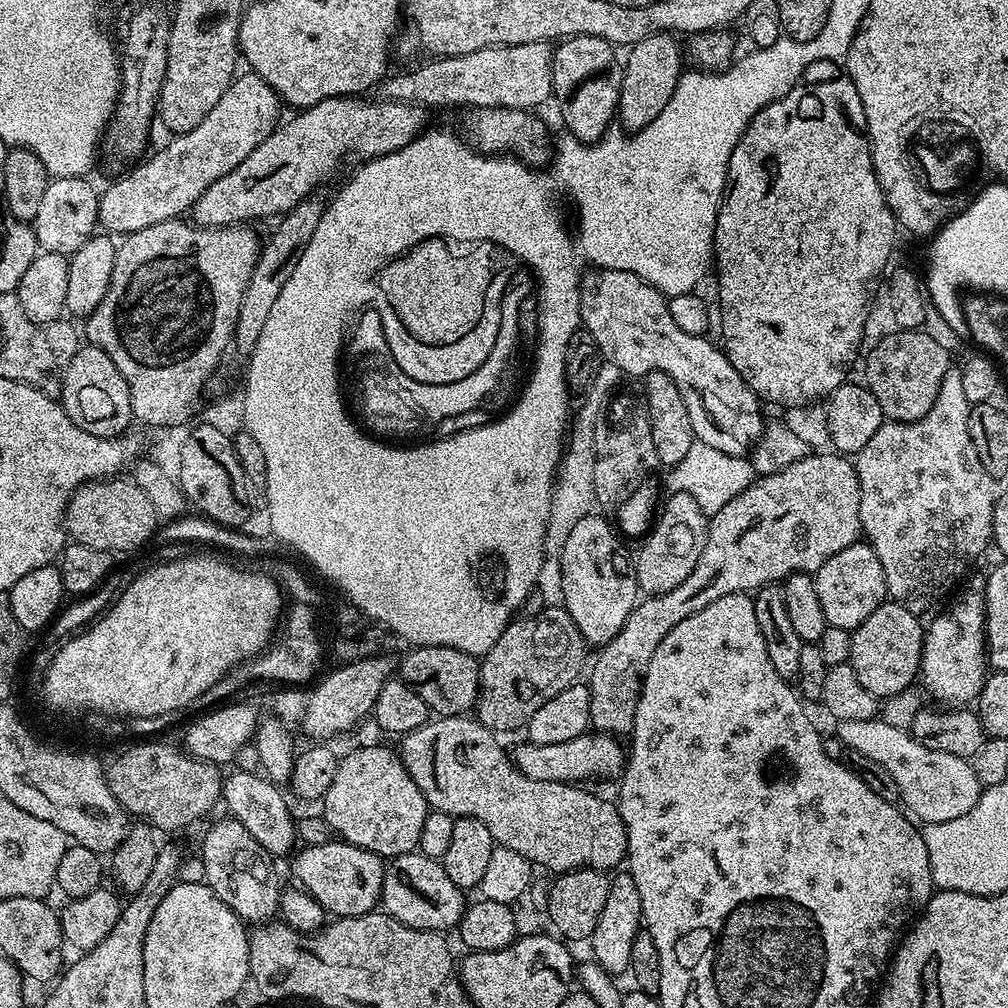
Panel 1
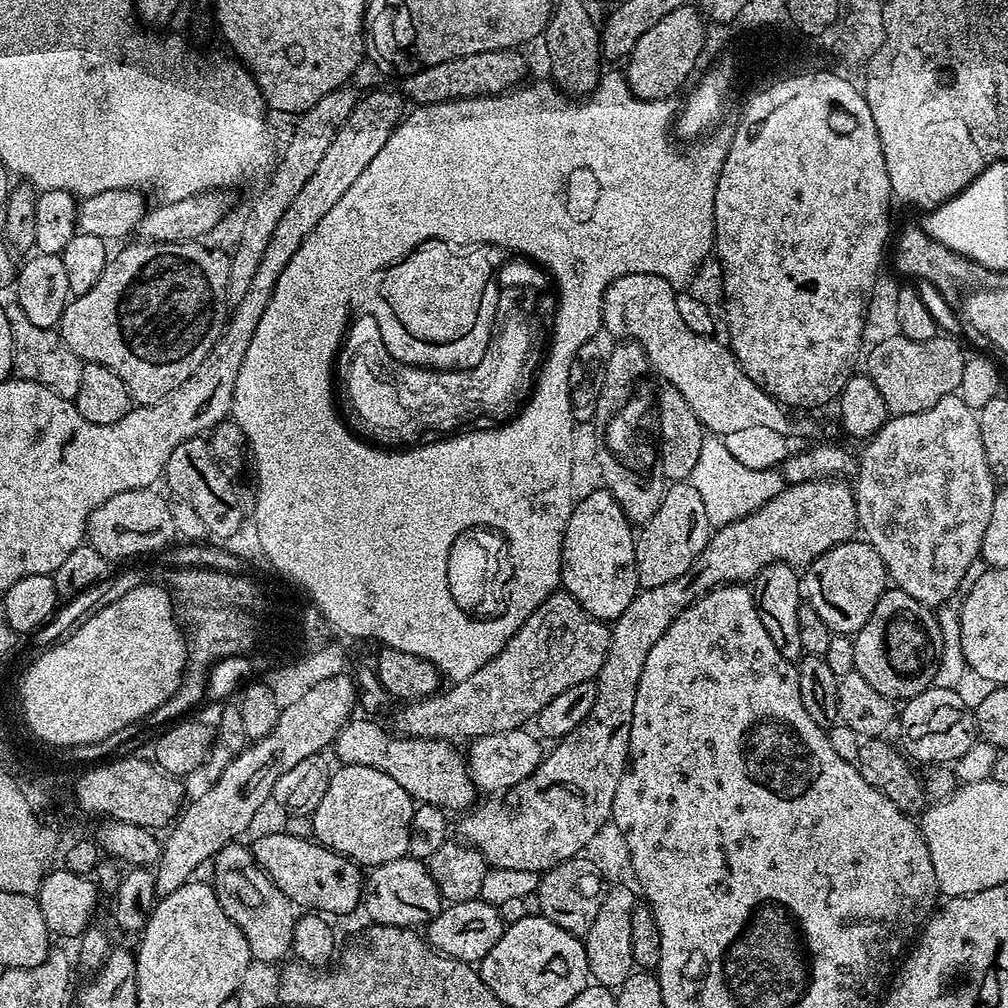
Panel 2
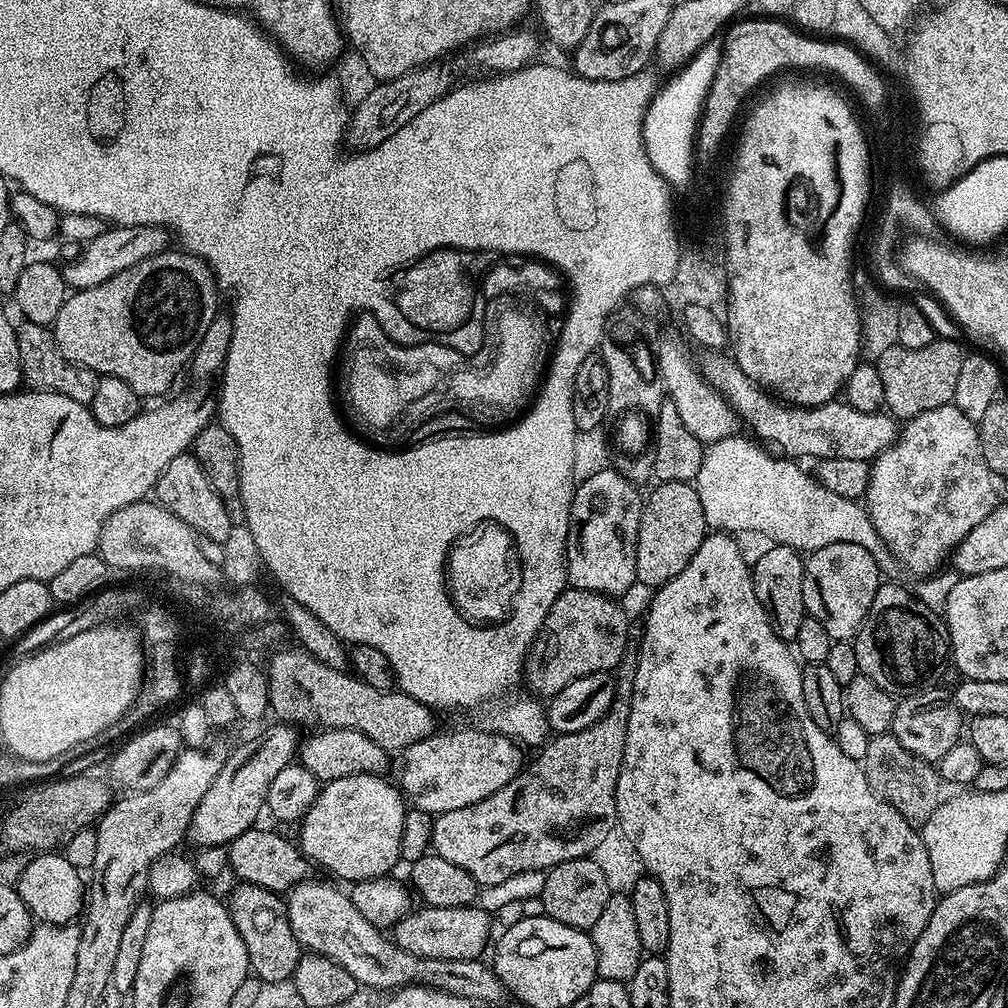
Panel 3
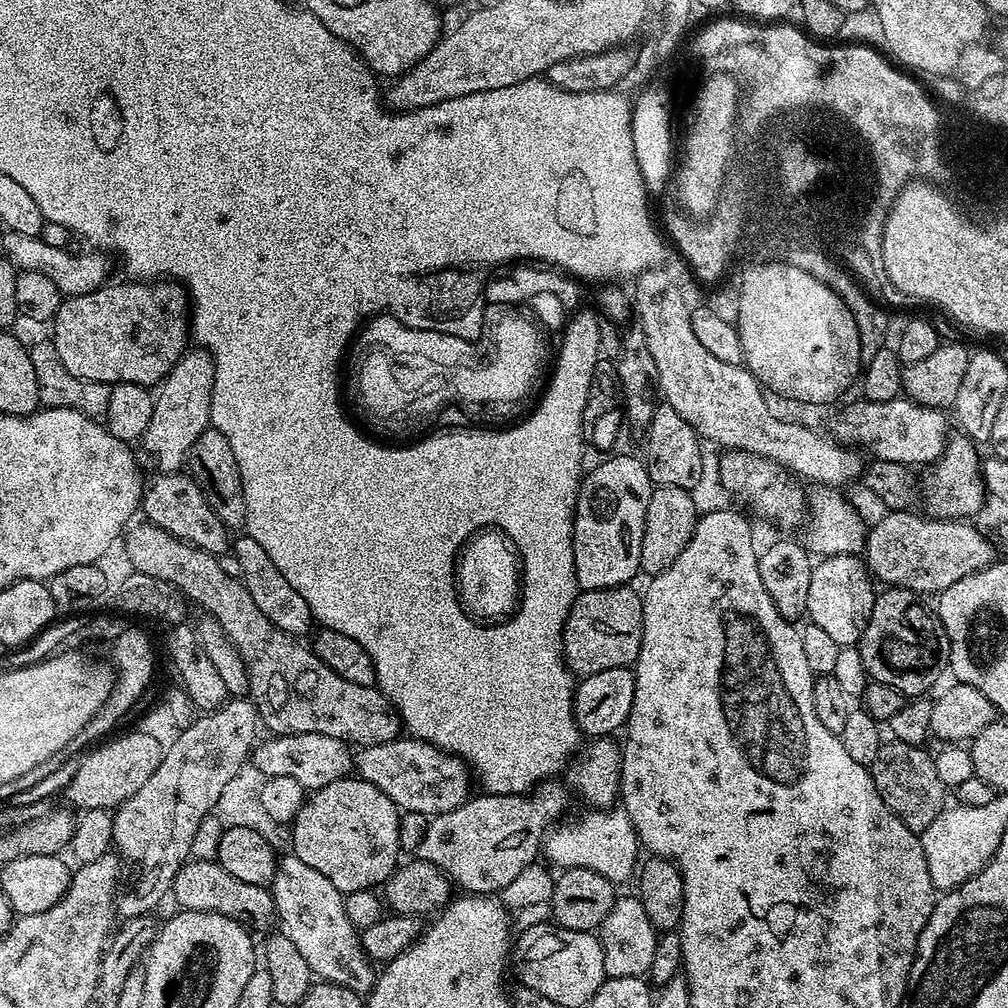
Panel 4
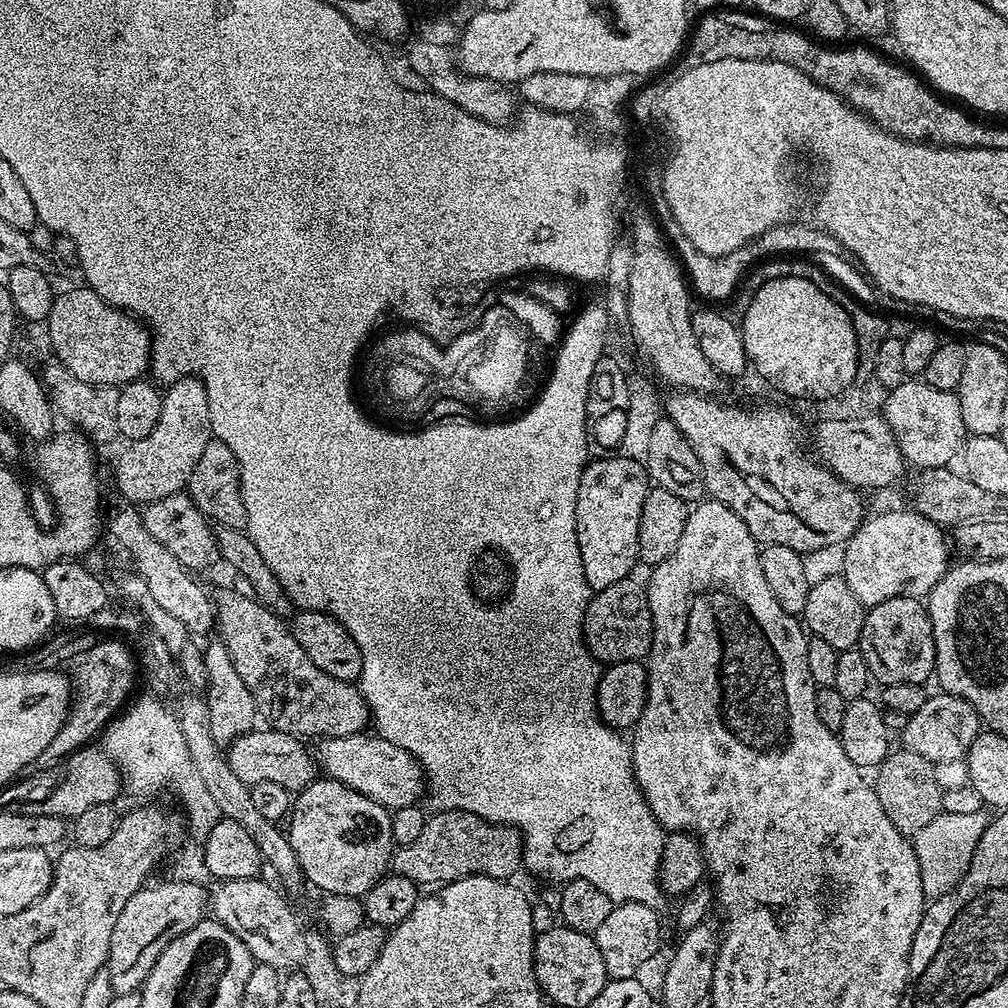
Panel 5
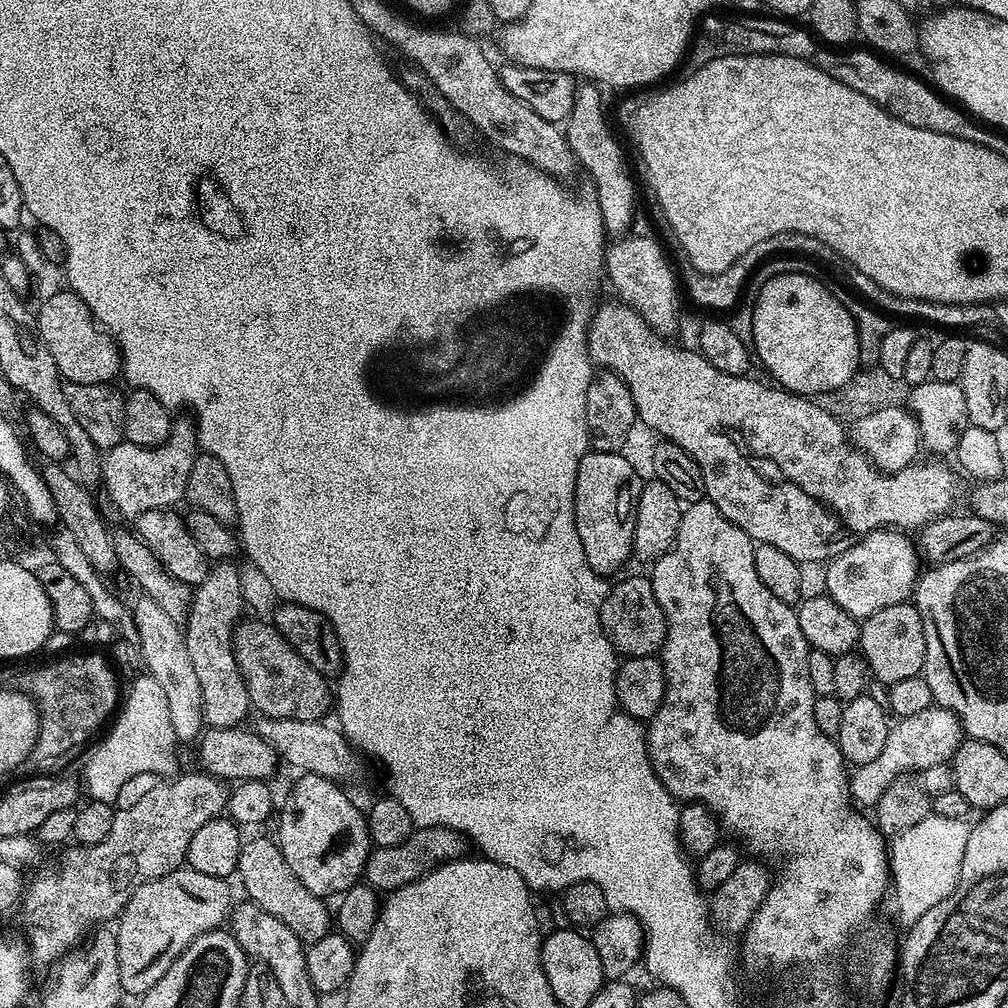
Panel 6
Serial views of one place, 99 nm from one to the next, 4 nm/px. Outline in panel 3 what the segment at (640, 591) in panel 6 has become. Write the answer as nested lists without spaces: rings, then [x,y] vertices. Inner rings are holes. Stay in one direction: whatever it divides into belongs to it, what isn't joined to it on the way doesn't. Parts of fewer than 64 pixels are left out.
[[[565,587],[562,594],[554,602],[546,622],[540,628],[532,649],[524,660],[523,683],[528,683],[527,691],[540,698],[550,698],[562,690],[562,686],[570,686],[570,682],[578,682],[578,678],[586,678],[590,674],[612,672],[619,669],[628,648],[628,616],[624,608],[613,597],[603,596],[601,592],[591,592],[585,588]]]

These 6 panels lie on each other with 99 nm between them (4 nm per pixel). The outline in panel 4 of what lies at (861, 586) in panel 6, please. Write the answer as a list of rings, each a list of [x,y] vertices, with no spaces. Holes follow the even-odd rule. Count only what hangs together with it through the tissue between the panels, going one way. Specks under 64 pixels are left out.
[[[892,510],[884,516],[876,525],[869,527],[864,542],[863,559],[866,567],[877,581],[897,588],[909,588],[911,592],[925,594],[933,592],[939,594],[945,592],[958,578],[966,578],[983,568],[989,568],[998,556],[998,549],[991,539],[988,540],[967,519],[962,520],[937,520],[927,515],[915,516],[912,510]]]

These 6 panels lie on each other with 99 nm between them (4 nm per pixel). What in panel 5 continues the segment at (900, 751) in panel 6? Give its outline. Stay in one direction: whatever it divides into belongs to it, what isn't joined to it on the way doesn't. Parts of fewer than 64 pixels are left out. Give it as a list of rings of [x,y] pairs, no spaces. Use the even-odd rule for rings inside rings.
[[[947,694],[929,695],[928,701],[914,715],[908,717],[902,731],[903,747],[910,749],[914,754],[922,754],[932,765],[938,762],[954,762],[967,757],[970,742],[982,730],[980,715],[966,702],[957,696]]]

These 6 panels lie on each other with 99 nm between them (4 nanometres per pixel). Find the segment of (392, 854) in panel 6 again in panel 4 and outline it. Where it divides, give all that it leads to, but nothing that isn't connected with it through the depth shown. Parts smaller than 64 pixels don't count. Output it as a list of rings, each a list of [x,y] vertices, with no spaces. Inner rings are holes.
[[[549,778],[531,789],[530,794],[518,796],[473,795],[462,806],[429,819],[426,834],[422,834],[422,842],[416,848],[415,855],[432,863],[437,873],[443,873],[457,889],[460,887],[465,893],[500,894],[522,870],[537,863],[538,849],[543,845],[546,833],[565,815],[568,792],[558,781]]]

